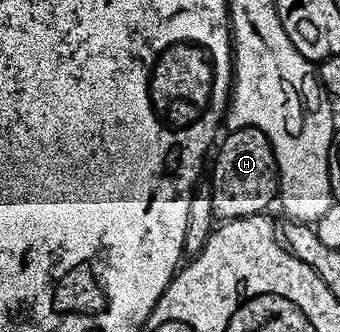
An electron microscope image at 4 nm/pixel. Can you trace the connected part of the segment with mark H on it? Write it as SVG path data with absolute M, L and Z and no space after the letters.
M246 127L231 129L227 134L225 140L223 137L219 141L210 160L212 212L220 222L261 215L267 209L264 207L278 196L276 159L266 134L257 128Z

